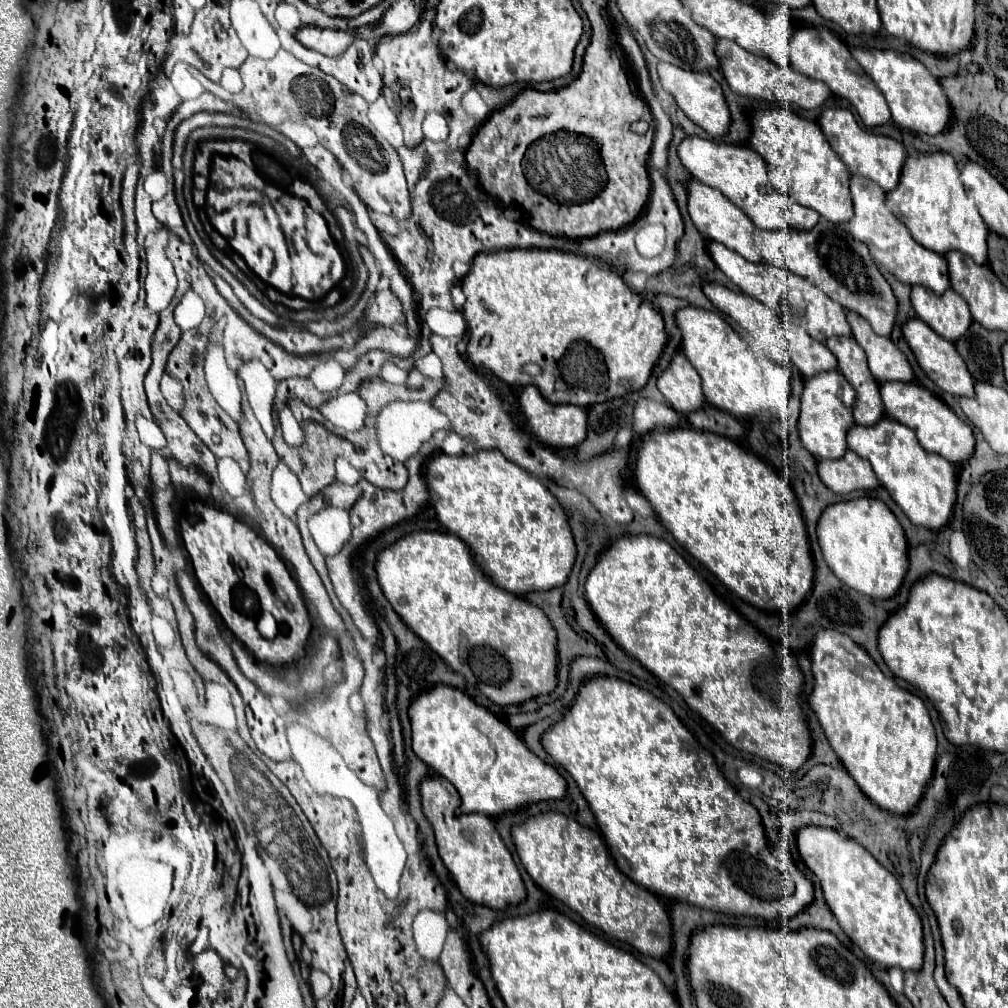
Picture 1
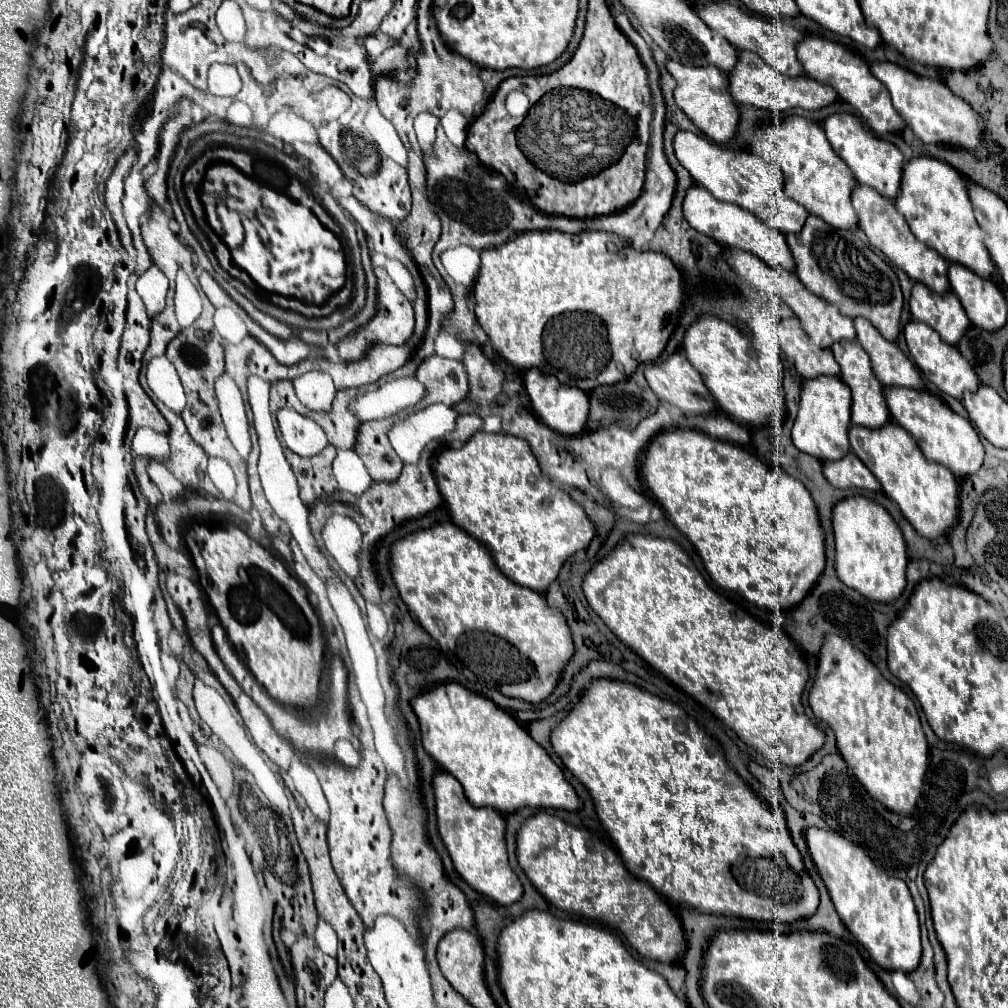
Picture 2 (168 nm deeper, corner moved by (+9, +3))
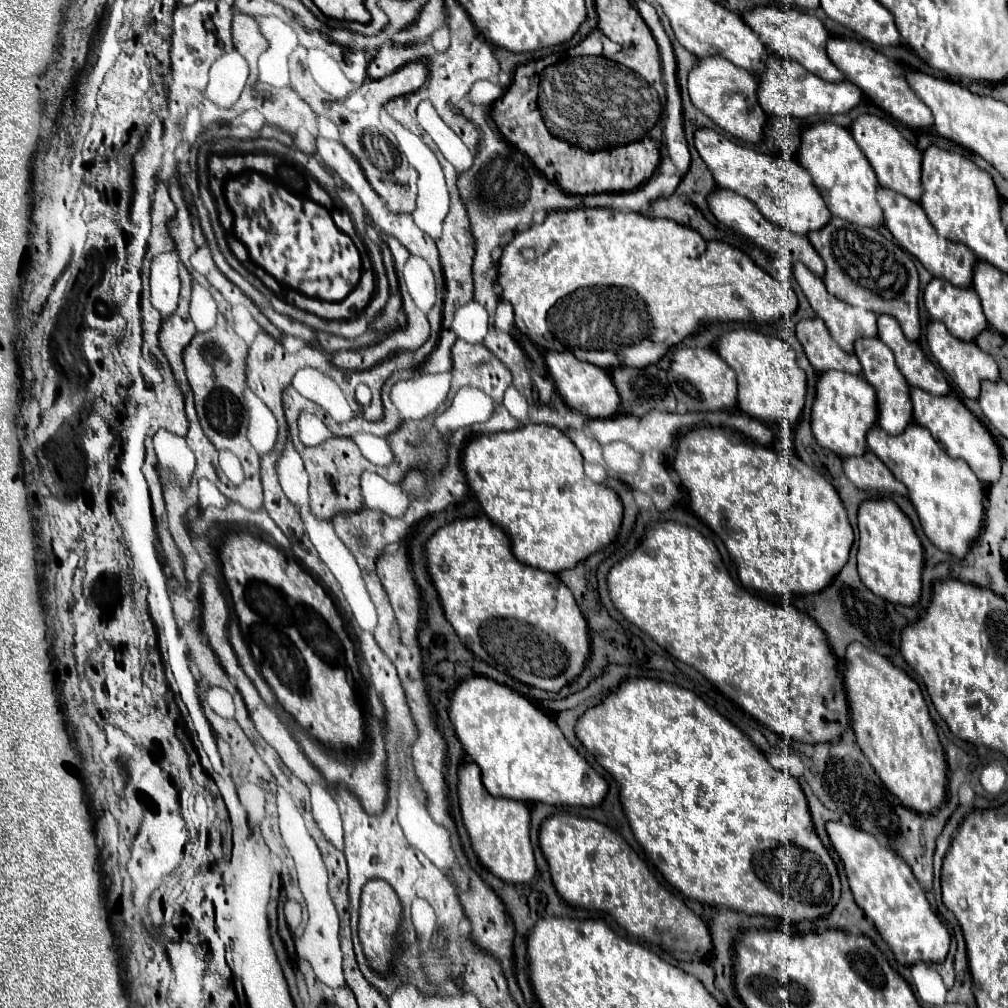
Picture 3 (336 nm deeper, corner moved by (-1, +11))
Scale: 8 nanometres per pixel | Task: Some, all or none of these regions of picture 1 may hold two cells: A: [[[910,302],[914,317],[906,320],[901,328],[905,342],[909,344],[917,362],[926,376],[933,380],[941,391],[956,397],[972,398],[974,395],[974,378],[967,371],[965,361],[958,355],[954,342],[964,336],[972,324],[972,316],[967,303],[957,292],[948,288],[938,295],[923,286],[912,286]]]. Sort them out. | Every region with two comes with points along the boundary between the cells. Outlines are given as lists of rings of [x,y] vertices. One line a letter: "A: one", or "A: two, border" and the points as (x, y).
A: two, border (915, 316), (922, 319), (940, 335), (953, 343)

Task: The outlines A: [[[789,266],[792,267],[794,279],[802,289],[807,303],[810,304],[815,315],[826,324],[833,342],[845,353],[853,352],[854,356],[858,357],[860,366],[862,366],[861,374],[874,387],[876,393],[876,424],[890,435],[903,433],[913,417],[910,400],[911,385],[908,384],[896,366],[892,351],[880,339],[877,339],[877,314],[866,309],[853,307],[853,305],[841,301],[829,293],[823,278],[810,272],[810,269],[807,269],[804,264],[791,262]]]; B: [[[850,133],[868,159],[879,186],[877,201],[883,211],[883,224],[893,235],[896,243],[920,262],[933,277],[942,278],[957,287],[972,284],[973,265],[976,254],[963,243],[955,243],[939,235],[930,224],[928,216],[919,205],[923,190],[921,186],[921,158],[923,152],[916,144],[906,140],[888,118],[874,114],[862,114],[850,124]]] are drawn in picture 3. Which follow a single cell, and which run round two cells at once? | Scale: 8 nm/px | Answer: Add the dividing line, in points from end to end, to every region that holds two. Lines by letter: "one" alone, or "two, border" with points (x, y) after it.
A: two, border (876, 337), (859, 338), (853, 344), (853, 351)
B: two, border (879, 186), (891, 188), (918, 202)

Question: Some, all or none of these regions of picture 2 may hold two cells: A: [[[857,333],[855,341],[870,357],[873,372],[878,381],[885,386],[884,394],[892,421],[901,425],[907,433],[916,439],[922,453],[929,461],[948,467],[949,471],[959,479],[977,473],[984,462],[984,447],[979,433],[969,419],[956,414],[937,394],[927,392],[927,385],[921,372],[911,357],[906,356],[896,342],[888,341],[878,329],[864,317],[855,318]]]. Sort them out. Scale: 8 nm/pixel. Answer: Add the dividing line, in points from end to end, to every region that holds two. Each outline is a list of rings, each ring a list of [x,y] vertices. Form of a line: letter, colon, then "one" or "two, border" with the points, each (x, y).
A: two, border (885, 387), (900, 386), (925, 390)

